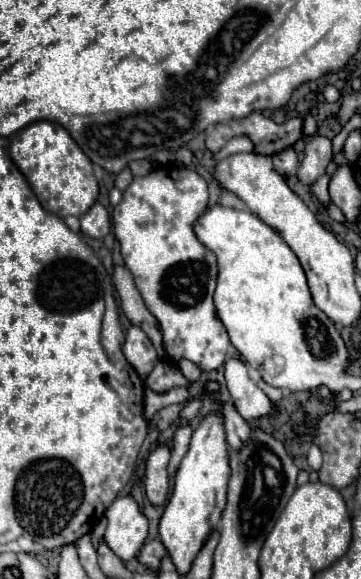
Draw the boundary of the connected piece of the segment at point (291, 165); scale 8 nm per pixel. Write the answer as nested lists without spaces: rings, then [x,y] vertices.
[[[286,148],[284,152],[276,152],[272,156],[272,160],[274,160],[276,172],[282,176],[294,176],[298,170],[298,156],[296,156],[294,148]]]

